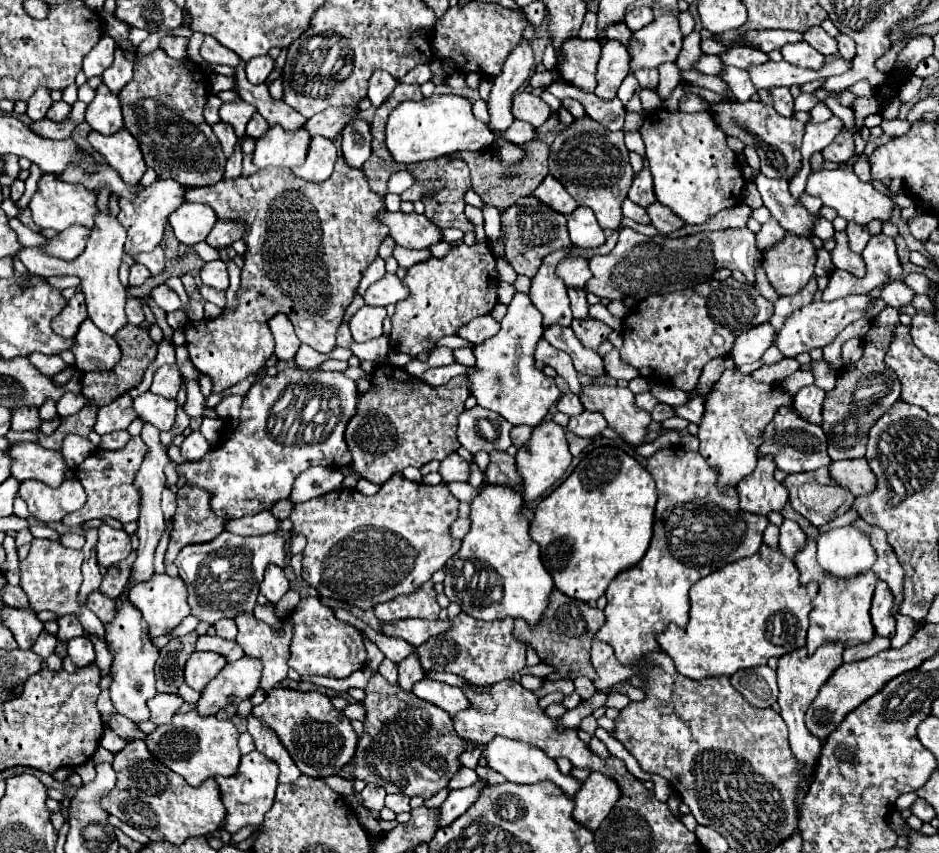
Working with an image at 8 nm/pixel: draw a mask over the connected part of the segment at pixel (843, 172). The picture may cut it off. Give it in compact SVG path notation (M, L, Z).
M850 164L838 168L838 170L820 170L820 172L812 172L808 176L808 184L806 184L806 192L810 196L818 196L824 206L830 206L838 212L838 216L852 220L860 226L868 226L868 222L872 220L880 220L880 222L888 222L892 212L894 212L894 204L890 198L886 198L884 194L880 194L870 182L862 182Z

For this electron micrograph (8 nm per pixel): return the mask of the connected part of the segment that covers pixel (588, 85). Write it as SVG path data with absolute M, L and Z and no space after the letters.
M570 38L560 48L558 56L558 72L562 80L576 84L586 92L594 92L596 88L596 64L600 58L600 42L598 40L582 40Z

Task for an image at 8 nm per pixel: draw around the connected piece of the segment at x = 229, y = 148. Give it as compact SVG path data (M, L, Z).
M216 122L216 126L212 126L212 130L214 130L214 134L218 136L218 140L220 140L220 144L222 144L224 154L226 154L226 156L230 156L230 154L234 152L236 142L238 142L238 136L234 134L232 126L228 126L228 124L224 124L224 122Z

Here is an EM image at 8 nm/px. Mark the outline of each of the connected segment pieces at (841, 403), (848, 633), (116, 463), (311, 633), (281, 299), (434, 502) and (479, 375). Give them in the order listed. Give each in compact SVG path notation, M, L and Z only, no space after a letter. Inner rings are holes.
M886 306L882 314L870 322L870 330L862 338L864 356L858 362L848 364L838 376L836 386L830 392L826 392L822 406L822 416L824 416L822 430L828 438L828 456L832 460L862 458L866 452L868 430L872 422L876 422L880 414L886 414L892 408L892 404L900 398L900 382L896 374L884 364L888 344L892 342L892 332L898 324L900 324L898 310Z
M872 570L864 574L856 574L856 578L850 578L848 582L840 578L832 578L830 574L824 574L818 582L818 594L814 598L814 608L810 612L810 628L808 628L808 640L806 648L808 654L812 654L816 648L820 648L824 642L840 640L846 646L856 646L860 642L868 642L874 638L874 628L870 620L870 600L876 588L876 574Z
M134 436L124 448L120 450L102 450L96 448L78 468L76 468L76 478L86 490L86 504L62 518L62 524L66 526L78 526L94 518L104 518L112 516L120 520L122 524L126 522L136 522L138 512L140 512L140 492L136 492L134 478L136 470L140 470L140 462L144 462L144 454L148 452L148 446L140 436Z
M302 598L292 612L292 622L294 638L288 666L300 676L348 678L352 672L366 666L366 650L360 630L354 628L350 622L338 620L332 608L324 606L318 598Z
M338 158L332 176L326 182L316 184L296 178L290 170L264 168L252 176L222 180L202 188L186 188L184 200L208 204L216 212L218 220L244 222L242 240L246 242L246 254L242 284L236 292L238 304L234 308L224 308L214 320L186 322L182 326L190 360L204 376L212 380L212 392L224 392L266 364L274 353L275 342L268 327L268 320L274 314L282 312L292 320L300 342L322 354L332 352L336 348L336 330L356 294L362 272L378 256L378 246L388 236L388 228L376 220L376 216L386 208L384 198L370 192L364 172L348 168L344 158Z
M394 474L376 496L364 496L358 490L340 488L296 504L290 518L294 522L292 532L302 532L308 538L304 548L304 580L324 598L336 598L362 610L374 608L400 594L412 594L428 582L434 572L444 568L448 558L452 558L462 544L462 540L448 534L448 528L458 518L458 500L450 490L444 484L416 484L402 474Z
M516 292L512 304L508 306L508 314L502 320L500 332L486 340L486 344L474 348L474 354L482 354L482 348L490 350L486 350L488 354L484 352L482 358L476 358L478 372L470 378L472 396L476 396L476 402L482 408L498 412L514 426L538 426L542 418L548 414L548 408L556 404L556 400L560 398L560 390L554 378L548 378L542 370L534 366L534 350L538 340L542 338L542 332L542 314L534 308L526 294Z

